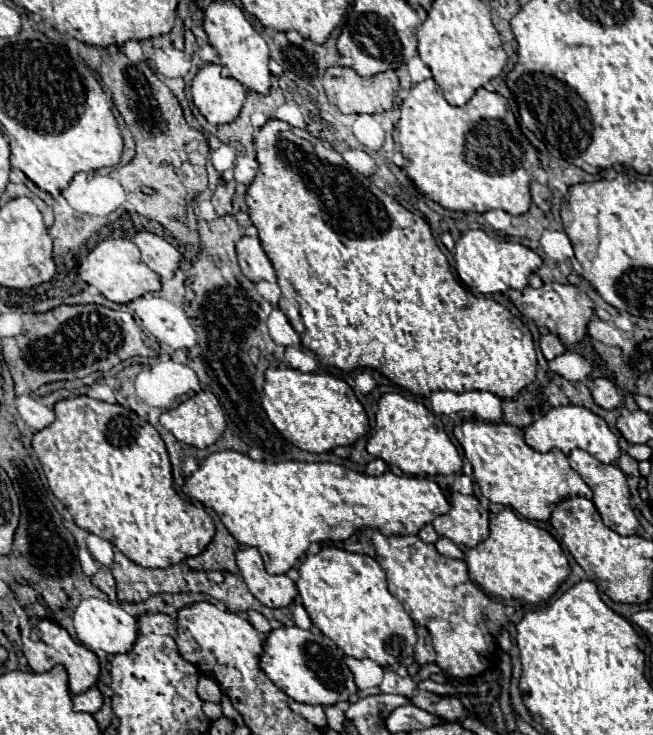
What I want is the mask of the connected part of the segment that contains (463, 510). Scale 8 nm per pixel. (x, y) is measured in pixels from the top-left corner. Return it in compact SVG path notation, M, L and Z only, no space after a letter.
M453 492L451 504L451 512L439 516L433 522L433 528L439 536L453 540L459 550L467 552L489 536L489 522L481 512L481 504L475 496Z

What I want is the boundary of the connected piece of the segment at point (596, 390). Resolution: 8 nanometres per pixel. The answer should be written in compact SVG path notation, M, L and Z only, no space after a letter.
M595 378L591 384L591 394L595 402L605 410L615 410L621 406L621 394L615 382L609 378Z

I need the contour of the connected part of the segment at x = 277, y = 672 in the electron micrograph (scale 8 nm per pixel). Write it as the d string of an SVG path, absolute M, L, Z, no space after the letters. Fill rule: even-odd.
M285 624L267 634L263 640L263 654L259 656L259 668L289 698L303 704L331 706L335 702L347 702L351 694L357 692L349 668L335 660L325 648L325 636L317 630L303 630L295 624Z

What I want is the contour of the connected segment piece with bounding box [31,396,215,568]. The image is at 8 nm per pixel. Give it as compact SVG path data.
M77 396L77 398L65 398L65 400L59 400L55 406L55 422L49 424L47 428L35 432L33 440L31 440L31 448L33 452L37 454L41 466L43 466L43 472L47 476L47 482L49 482L49 490L55 494L55 498L59 498L63 502L63 506L71 512L75 524L91 534L97 534L101 536L103 540L109 540L113 542L129 560L133 560L135 564L143 566L143 568L169 568L173 564L179 564L181 560L185 558L191 558L191 556L197 556L201 554L207 544L211 542L213 534L215 534L215 524L213 524L213 518L205 512L203 506L195 506L193 502L189 500L183 500L175 488L173 488L173 476L171 476L171 462L169 462L169 456L167 456L167 448L165 448L165 442L161 440L159 432L145 420L141 420L135 412L119 406L119 404L107 404L107 402L101 402L101 400L95 400L95 398L89 398L89 396Z

